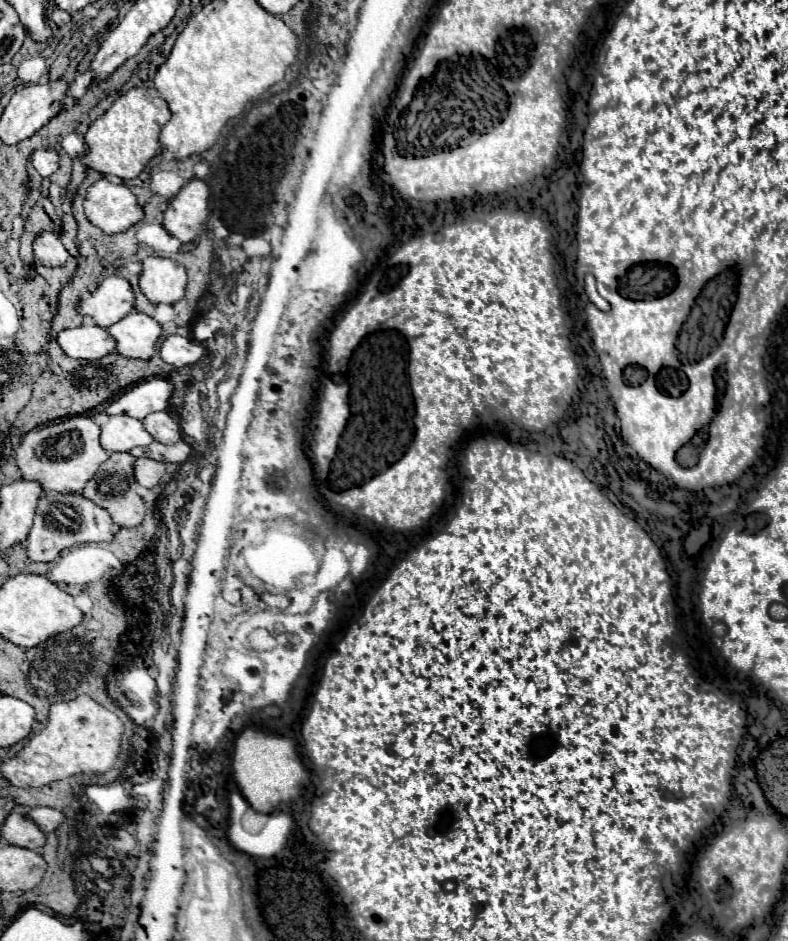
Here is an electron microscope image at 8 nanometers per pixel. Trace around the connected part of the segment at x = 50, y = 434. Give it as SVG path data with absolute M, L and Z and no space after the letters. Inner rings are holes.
M85 415L69 417L63 423L45 425L29 431L17 449L17 467L25 479L39 481L45 491L81 493L97 467L109 459L99 443L99 425Z

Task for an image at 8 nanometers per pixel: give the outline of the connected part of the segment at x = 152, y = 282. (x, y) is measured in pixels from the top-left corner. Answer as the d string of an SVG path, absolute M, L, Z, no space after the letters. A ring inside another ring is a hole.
M147 257L139 277L139 287L149 301L177 303L185 295L187 271L181 263L167 257Z

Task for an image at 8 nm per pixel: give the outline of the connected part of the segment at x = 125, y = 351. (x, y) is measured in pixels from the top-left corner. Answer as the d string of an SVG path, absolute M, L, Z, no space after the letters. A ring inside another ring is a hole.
M131 309L127 317L123 317L119 323L109 327L109 333L115 337L117 351L121 355L151 359L163 329L153 317L137 309Z

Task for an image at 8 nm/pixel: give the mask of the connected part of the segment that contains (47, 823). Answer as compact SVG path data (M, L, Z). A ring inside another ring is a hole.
M35 807L35 809L29 809L29 817L41 827L41 831L45 833L51 833L55 831L63 821L65 821L65 815L59 811L59 809L51 809L51 807Z

